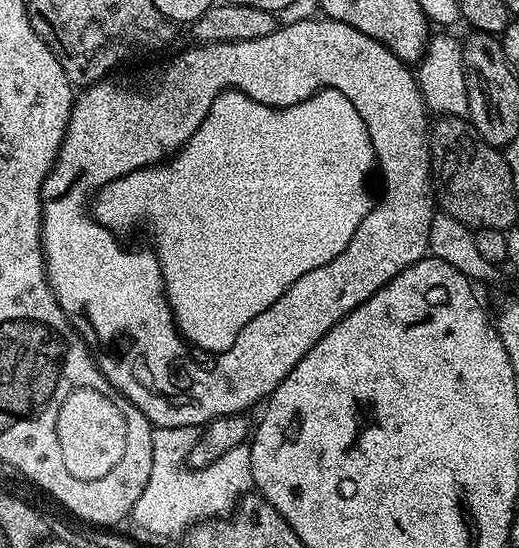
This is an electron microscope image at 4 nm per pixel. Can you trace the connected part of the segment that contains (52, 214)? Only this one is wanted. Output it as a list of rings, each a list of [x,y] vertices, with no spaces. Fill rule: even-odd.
[[[320,16],[317,19],[315,22],[312,18],[304,18],[289,26],[281,25],[270,36],[262,36],[262,40],[192,44],[189,50],[182,51],[165,66],[148,70],[137,78],[124,78],[121,82],[93,82],[91,86],[81,89],[73,101],[72,115],[60,145],[60,154],[48,173],[44,187],[40,189],[40,238],[44,242],[48,278],[56,278],[56,242],[60,242],[60,250],[64,250],[64,246],[68,246],[68,238],[84,230],[84,226],[72,226],[72,222],[68,222],[68,230],[64,230],[64,194],[88,194],[88,190],[92,190],[92,186],[100,186],[104,178],[116,178],[116,174],[124,174],[124,170],[132,170],[132,166],[140,166],[140,162],[152,162],[152,158],[168,154],[172,146],[180,146],[180,142],[184,142],[192,130],[196,130],[196,122],[204,118],[204,110],[208,110],[212,94],[216,94],[216,90],[224,90],[224,86],[240,86],[240,90],[288,90],[288,94],[284,94],[284,106],[288,106],[292,90],[312,94],[312,90],[320,90],[320,86],[335,87],[336,94],[348,94],[348,98],[356,102],[356,110],[364,110],[364,118],[372,118],[372,138],[376,138],[376,150],[380,150],[380,162],[384,162],[384,174],[388,174],[388,198],[384,198],[384,206],[380,206],[380,210],[376,210],[376,214],[372,214],[372,218],[360,226],[356,242],[352,242],[352,246],[348,246],[348,250],[344,250],[336,262],[326,264],[324,270],[314,271],[309,278],[300,278],[300,282],[296,282],[296,286],[292,286],[288,295],[280,298],[280,302],[276,302],[268,314],[260,314],[260,318],[256,318],[256,322],[252,322],[252,326],[240,334],[236,350],[232,350],[232,354],[224,354],[224,358],[216,362],[212,378],[204,374],[204,386],[192,386],[192,382],[187,382],[180,390],[180,398],[176,398],[176,406],[148,410],[148,406],[156,406],[153,392],[156,386],[160,386],[160,378],[152,382],[152,374],[144,374],[144,370],[140,370],[132,382],[120,382],[119,393],[138,406],[153,427],[200,428],[226,414],[251,411],[255,402],[263,403],[269,394],[276,391],[278,384],[286,380],[298,360],[302,360],[302,356],[306,356],[306,352],[310,352],[310,348],[314,348],[314,344],[318,344],[318,340],[322,340],[322,336],[326,336],[326,332],[330,332],[338,320],[358,308],[358,304],[370,300],[370,296],[394,280],[398,272],[428,254],[430,224],[434,213],[434,198],[430,193],[432,157],[428,151],[430,111],[424,103],[417,75],[409,63],[394,56],[394,52],[390,52],[390,48],[378,40],[358,32],[358,28],[350,28],[350,24],[336,22],[333,18]]]

